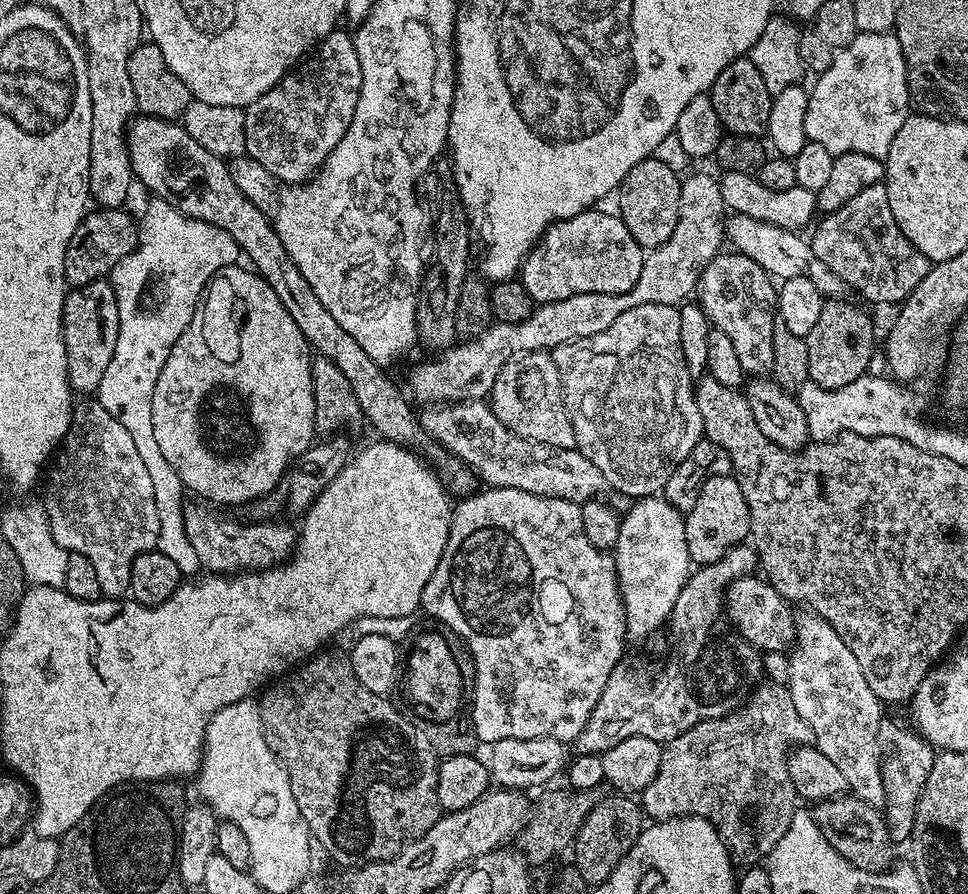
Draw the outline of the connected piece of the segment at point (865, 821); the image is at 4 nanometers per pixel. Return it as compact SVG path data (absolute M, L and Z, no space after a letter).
M845 794L819 801L811 809L811 814L818 830L822 830L826 842L830 842L830 846L834 846L834 850L838 850L838 854L842 854L846 862L867 872L884 874L891 869L888 867L892 864L893 845L888 839L888 828L879 809L862 802L862 798Z

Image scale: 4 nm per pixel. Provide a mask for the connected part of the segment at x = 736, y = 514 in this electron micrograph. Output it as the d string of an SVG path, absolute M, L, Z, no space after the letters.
M735 475L715 476L702 486L694 510L684 516L684 533L689 561L693 565L718 562L734 546L745 543L750 536L750 510L746 498L742 498L742 486L738 486Z

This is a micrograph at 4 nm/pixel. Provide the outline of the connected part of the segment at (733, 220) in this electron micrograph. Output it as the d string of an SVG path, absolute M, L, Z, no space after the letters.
M732 214L725 219L724 235L727 243L735 251L758 262L758 266L762 266L767 270L768 275L777 281L783 282L790 278L805 276L810 278L810 282L814 282L814 286L818 286L821 296L825 298L840 298L845 295L846 286L842 282L842 278L838 278L838 274L834 274L830 270L830 266L826 266L826 262L818 259L811 243L805 237L803 240L803 235L799 231L780 229L778 226L766 222L755 221L754 218Z

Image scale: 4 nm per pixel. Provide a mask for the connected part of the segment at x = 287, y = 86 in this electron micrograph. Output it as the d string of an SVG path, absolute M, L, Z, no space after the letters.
M334 30L326 34L324 39L288 73L283 76L262 98L248 105L246 118L245 153L254 158L254 162L262 162L270 174L281 185L291 186L311 181L312 177L324 167L324 160L342 142L350 122L354 118L354 110L358 106L360 87L362 86L362 66L358 62L358 50L353 33Z

